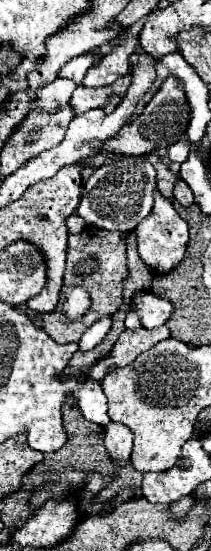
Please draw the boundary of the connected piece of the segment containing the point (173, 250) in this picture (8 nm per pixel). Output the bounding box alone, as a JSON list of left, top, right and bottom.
[136,190,188,274]

